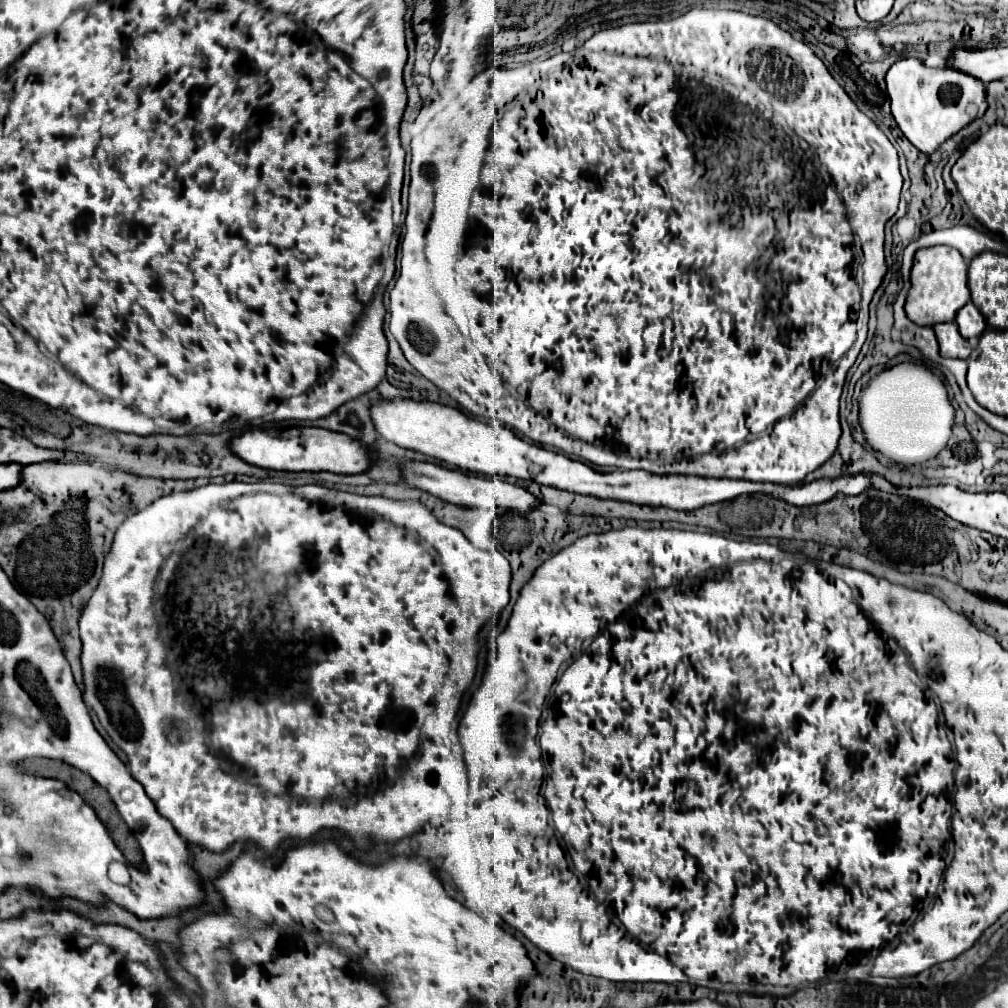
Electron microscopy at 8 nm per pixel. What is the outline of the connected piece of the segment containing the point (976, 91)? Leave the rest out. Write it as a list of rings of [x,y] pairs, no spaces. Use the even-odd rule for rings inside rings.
[[[918,58],[894,62],[886,74],[886,84],[898,128],[924,154],[932,154],[942,142],[980,118],[988,108],[986,90],[980,80],[952,68],[926,68]]]

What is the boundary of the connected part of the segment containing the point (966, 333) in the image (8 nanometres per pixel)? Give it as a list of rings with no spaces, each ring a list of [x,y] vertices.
[[[968,302],[964,308],[958,310],[956,314],[956,324],[960,328],[960,334],[966,338],[966,340],[976,340],[986,328],[986,320],[984,316],[974,308],[972,302]]]

